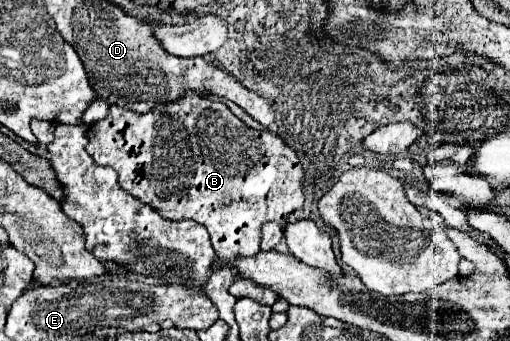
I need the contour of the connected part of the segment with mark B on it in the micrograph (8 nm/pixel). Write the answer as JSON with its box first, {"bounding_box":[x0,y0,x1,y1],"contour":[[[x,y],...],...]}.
{"bounding_box":[86,93,304,259],"contour":[[[186,93],[184,97],[180,97],[178,101],[174,103],[166,103],[166,105],[160,105],[156,107],[154,111],[146,113],[146,115],[136,115],[134,111],[130,109],[120,109],[116,105],[112,105],[108,109],[108,115],[94,123],[92,127],[88,127],[88,145],[86,145],[86,151],[88,155],[94,159],[96,165],[104,165],[104,167],[112,167],[116,173],[118,173],[118,181],[122,185],[122,189],[126,189],[128,193],[132,193],[134,197],[138,197],[140,201],[144,201],[146,205],[150,205],[152,209],[156,209],[164,219],[168,221],[184,221],[184,219],[192,219],[200,225],[204,225],[210,233],[210,241],[212,241],[212,247],[216,251],[216,255],[220,259],[226,259],[226,257],[250,257],[250,255],[256,255],[260,251],[260,239],[262,239],[262,225],[268,223],[268,221],[276,221],[278,225],[286,225],[288,221],[288,215],[296,209],[300,209],[304,205],[304,191],[302,191],[302,179],[304,179],[304,169],[300,165],[300,159],[298,155],[294,153],[294,149],[286,147],[282,143],[282,139],[278,135],[272,135],[268,131],[254,131],[250,129],[248,125],[244,125],[236,115],[232,115],[232,111],[220,103],[220,101],[210,101],[208,97],[198,97],[196,93]]]}

